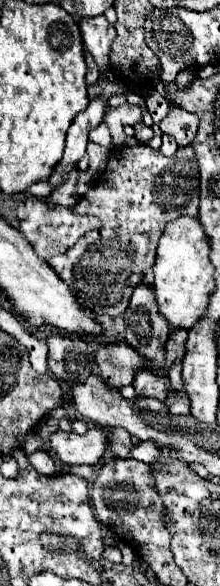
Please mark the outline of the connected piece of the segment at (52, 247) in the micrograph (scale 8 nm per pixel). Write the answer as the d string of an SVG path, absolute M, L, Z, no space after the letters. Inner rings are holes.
M29 193L25 197L25 201L19 203L19 207L17 207L17 219L19 219L19 229L25 235L25 239L31 245L35 245L37 255L45 257L45 259L67 253L67 249L71 249L81 235L101 227L101 221L93 215L79 215L67 207L47 207L45 197L33 197Z

